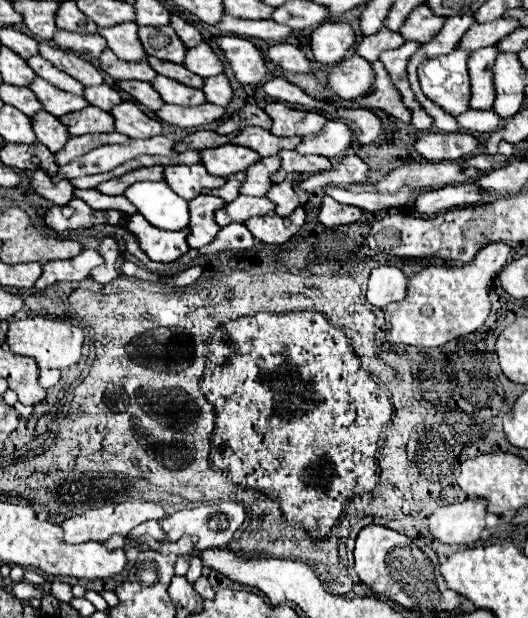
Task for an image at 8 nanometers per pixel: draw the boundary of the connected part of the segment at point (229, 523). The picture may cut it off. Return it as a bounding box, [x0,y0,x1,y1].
[160,502,246,548]

